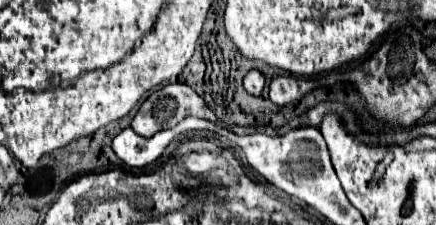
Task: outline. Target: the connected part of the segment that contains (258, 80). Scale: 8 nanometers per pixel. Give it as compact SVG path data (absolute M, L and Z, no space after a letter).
M250 70L250 72L246 74L246 78L244 78L244 88L246 88L248 94L252 94L252 96L260 96L262 90L264 90L264 84L266 84L266 78L264 78L264 74L258 72L258 70Z

